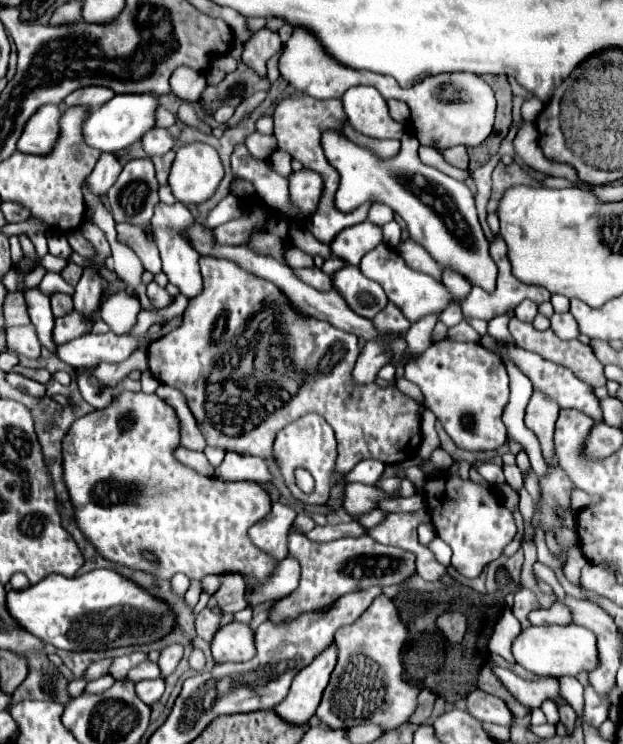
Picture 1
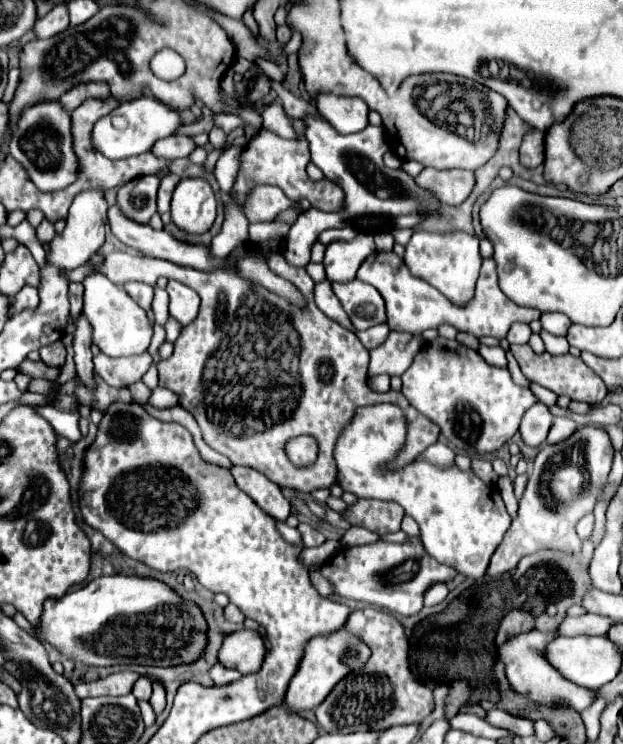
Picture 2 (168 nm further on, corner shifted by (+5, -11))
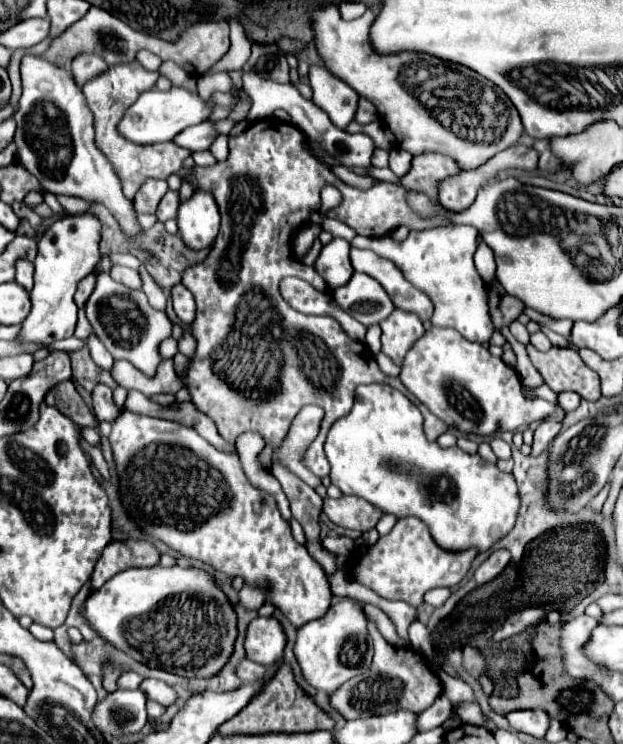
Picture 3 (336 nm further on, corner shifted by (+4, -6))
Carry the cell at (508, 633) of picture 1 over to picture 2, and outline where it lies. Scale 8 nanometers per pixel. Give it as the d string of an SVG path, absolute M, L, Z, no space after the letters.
M540 631L512 635L502 645L496 645L498 661L504 663L506 679L508 679L508 683L512 683L516 693L528 695L528 699L534 699L534 703L544 703L546 707L548 707L548 703L556 703L556 707L572 707L572 711L580 713L594 701L594 691L568 683L566 679L560 677L560 673L552 665L548 665L542 651L544 651L544 645L554 635L556 633L540 633Z

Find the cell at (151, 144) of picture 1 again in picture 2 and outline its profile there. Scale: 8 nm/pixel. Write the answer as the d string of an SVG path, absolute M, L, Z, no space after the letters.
M170 135L168 139L160 139L156 147L152 147L152 153L162 159L178 159L178 157L188 157L194 151L194 143L190 137L184 135Z

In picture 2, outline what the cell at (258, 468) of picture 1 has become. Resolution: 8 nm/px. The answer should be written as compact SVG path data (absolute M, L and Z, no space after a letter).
M232 465L230 471L232 471L236 485L244 493L248 493L268 515L284 521L292 513L288 499L282 495L280 487L276 483L272 483L268 477L264 477L256 469L240 467L240 465Z

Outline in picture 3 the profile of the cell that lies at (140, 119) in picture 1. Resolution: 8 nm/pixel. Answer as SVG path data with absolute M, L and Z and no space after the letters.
M169 88L167 92L149 90L143 92L137 102L127 110L123 120L119 122L119 132L135 144L155 144L169 142L187 126L199 124L209 118L213 106L205 102L197 92L189 92L187 88Z

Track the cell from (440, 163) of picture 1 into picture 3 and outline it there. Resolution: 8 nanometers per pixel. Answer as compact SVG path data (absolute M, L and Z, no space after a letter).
M391 148L389 152L389 168L393 170L395 176L405 176L411 168L411 154L407 150L401 150L401 148Z

